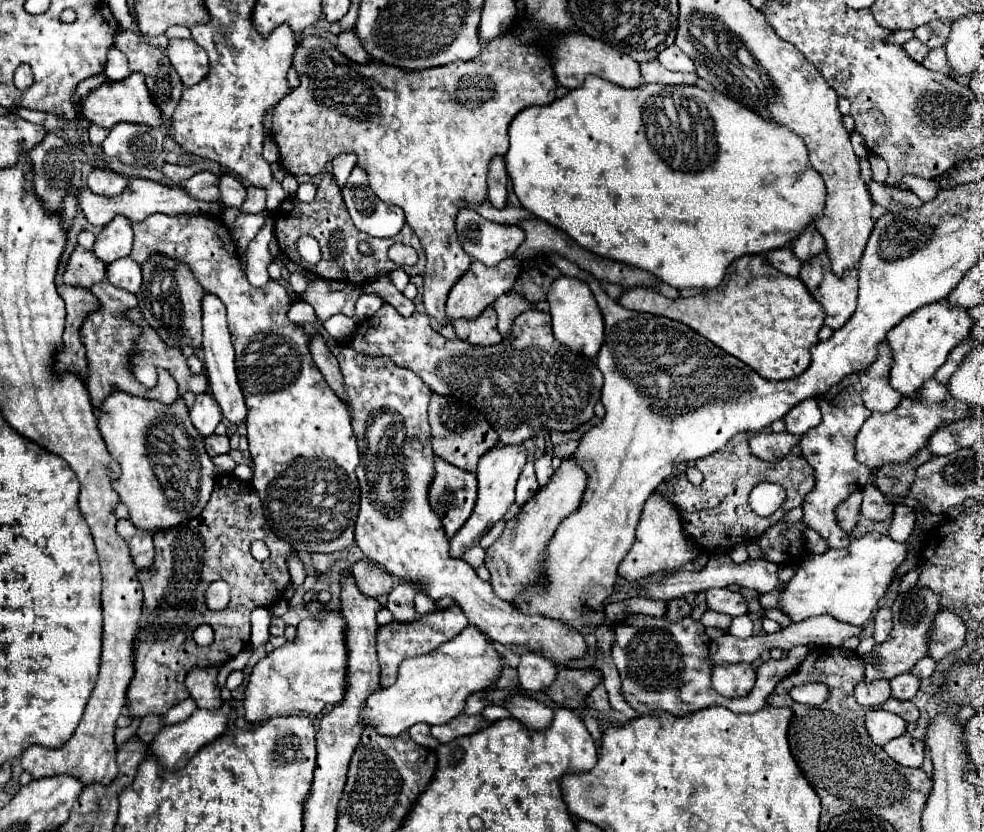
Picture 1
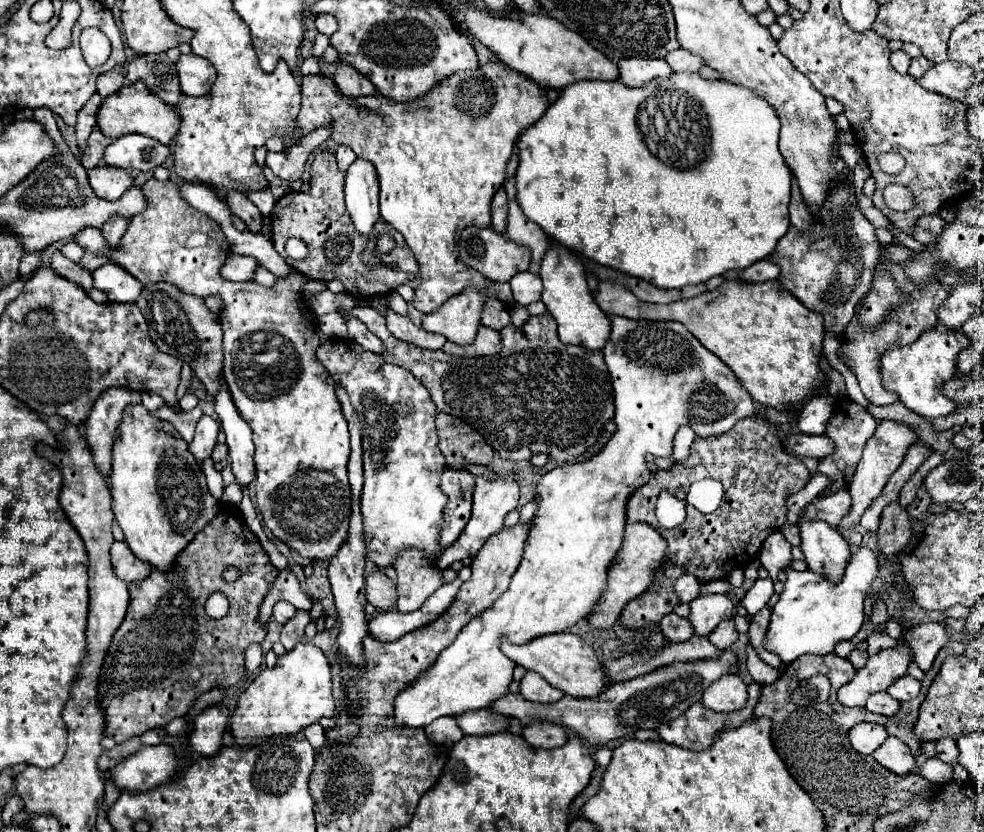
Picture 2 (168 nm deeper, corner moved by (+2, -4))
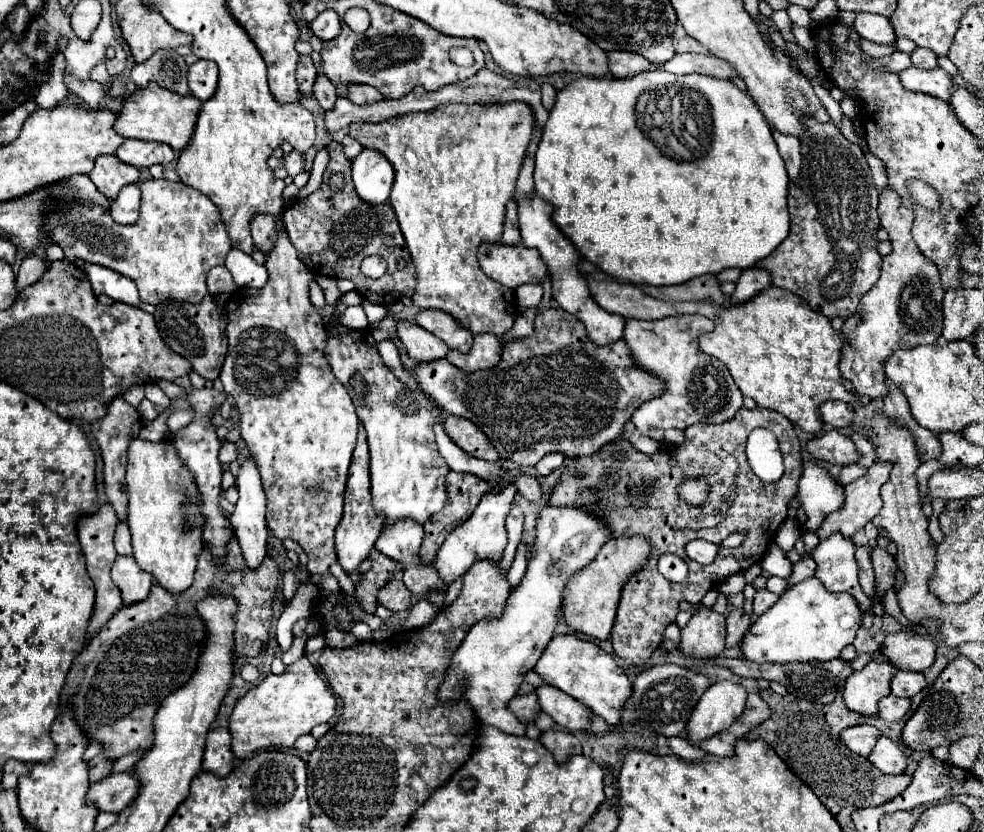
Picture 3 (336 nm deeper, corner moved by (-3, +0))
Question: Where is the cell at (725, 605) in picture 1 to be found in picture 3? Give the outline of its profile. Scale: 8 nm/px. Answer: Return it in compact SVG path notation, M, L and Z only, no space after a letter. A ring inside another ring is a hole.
M700 608L682 628L680 650L692 658L714 658L724 650L726 616L714 608Z

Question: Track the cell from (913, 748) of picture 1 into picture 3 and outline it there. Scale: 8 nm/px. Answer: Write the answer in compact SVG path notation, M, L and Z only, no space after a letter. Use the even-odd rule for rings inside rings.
M880 736L868 760L884 774L904 774L910 758L904 754L902 746L898 746L892 738Z

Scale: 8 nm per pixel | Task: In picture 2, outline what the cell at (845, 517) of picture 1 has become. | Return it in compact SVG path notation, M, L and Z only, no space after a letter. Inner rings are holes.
M839 490L827 496L817 496L807 508L805 508L805 520L823 520L831 524L833 528L839 526L841 518L851 508L851 496L847 490Z

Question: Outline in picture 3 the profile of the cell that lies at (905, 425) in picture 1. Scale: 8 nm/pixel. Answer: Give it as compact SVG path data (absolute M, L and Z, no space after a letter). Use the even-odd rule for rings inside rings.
M874 462L864 476L844 486L846 502L842 510L830 514L822 524L822 530L816 534L820 538L830 536L830 532L842 532L844 536L852 536L860 528L864 528L882 508L880 488L888 480L892 470L890 462Z

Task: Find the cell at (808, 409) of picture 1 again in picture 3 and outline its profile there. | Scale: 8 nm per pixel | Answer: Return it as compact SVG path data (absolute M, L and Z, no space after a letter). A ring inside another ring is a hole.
M830 400L830 402L820 404L818 414L820 414L822 422L830 424L832 428L846 428L854 420L852 406L846 402L838 402L838 400Z

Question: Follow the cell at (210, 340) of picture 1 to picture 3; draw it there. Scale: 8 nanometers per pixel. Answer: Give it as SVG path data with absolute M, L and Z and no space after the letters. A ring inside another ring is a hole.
M242 450L240 456L242 456L242 464L240 464L240 470L238 470L238 476L236 476L236 486L240 490L240 498L236 502L234 514L230 516L230 524L234 528L234 534L240 540L240 546L242 546L244 558L246 558L246 566L258 568L260 562L266 556L266 538L268 538L268 528L266 528L266 520L264 520L266 496L264 496L264 490L262 490L262 480L260 480L260 472L258 472L254 456L248 450Z

